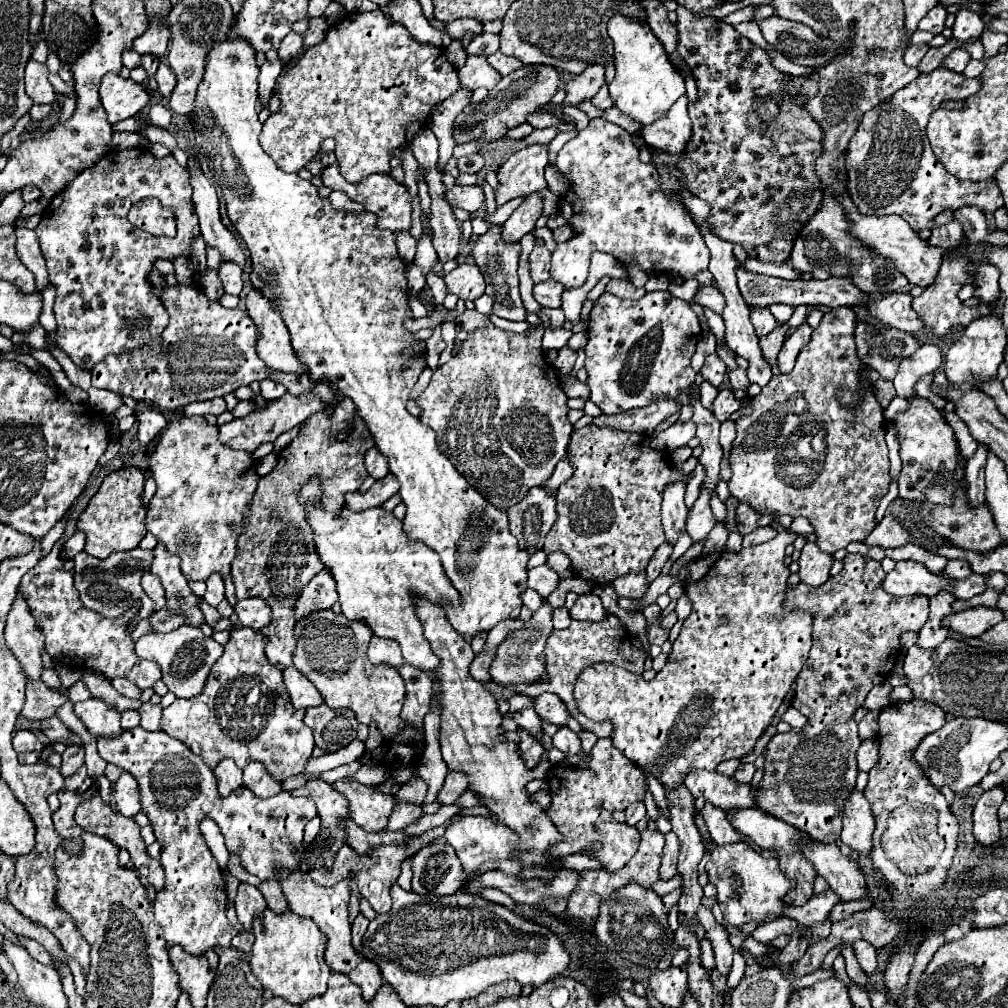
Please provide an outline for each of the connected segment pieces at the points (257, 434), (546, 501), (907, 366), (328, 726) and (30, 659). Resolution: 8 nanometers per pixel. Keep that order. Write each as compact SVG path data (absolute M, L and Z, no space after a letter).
M324 381L322 383L312 383L312 385L314 385L314 391L312 393L306 393L302 397L292 397L292 395L286 393L282 399L272 401L268 405L268 409L252 411L246 417L240 417L240 419L234 419L234 421L222 425L220 427L220 441L224 445L232 447L232 449L240 449L240 451L252 453L258 445L262 445L266 441L276 441L276 437L282 435L284 431L294 429L296 425L304 423L312 413L324 409L326 405L336 405L340 401L340 397L334 393L334 389L330 385L326 385Z
M534 487L518 505L508 511L510 531L518 539L520 549L530 555L544 547L546 533L556 521L556 497L546 493L544 487Z
M920 345L920 349L916 349L916 353L912 353L912 357L906 357L900 363L898 373L894 377L896 393L900 397L912 397L914 395L914 383L922 375L938 371L940 365L942 365L940 349L936 345Z
M328 705L306 711L304 723L312 729L316 747L324 751L338 751L356 739L358 721L350 709L332 709Z
M18 593L18 597L12 603L4 637L8 649L22 663L26 677L38 681L42 673L40 651L44 649L44 635L40 633L40 627L36 625L36 619L32 617L22 593Z

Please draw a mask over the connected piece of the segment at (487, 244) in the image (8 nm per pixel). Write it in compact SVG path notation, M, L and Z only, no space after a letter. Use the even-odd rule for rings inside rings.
M490 227L484 235L478 237L470 255L472 255L474 263L480 267L480 271L484 273L486 295L490 295L494 299L494 315L508 319L508 321L524 321L526 309L524 309L520 293L518 293L518 273L516 273L522 247L520 247L520 243L508 245L508 241L504 241L500 237L500 233L502 233L502 227Z

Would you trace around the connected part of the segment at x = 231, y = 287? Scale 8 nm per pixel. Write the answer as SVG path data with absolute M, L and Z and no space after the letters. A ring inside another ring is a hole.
M222 263L218 273L220 273L220 279L222 279L224 291L230 293L230 295L240 295L240 291L242 291L242 269L240 269L240 265Z

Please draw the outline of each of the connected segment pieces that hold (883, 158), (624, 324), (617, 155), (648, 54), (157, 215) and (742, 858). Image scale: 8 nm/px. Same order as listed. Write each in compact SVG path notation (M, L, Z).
M936 69L920 75L910 85L898 89L888 101L882 101L864 113L858 131L846 149L848 191L864 215L900 215L914 231L932 229L934 217L946 209L956 211L964 205L976 205L984 213L1002 207L1000 189L994 179L988 181L960 180L952 177L932 155L926 137L928 117L946 99L964 99L980 89L980 77L964 79L960 73Z
M668 291L646 293L638 301L624 301L614 295L600 295L590 313L588 325L588 343L586 343L586 371L590 401L596 403L602 413L616 415L628 409L650 405L660 397L682 397L684 389L694 383L696 373L690 367L690 359L696 351L696 343L702 335L698 315L682 299L672 297Z
M606 119L590 121L586 129L578 131L576 137L560 149L556 167L570 181L570 191L562 197L562 215L566 217L568 225L576 229L576 237L572 241L560 243L552 253L550 275L564 287L580 287L586 281L592 251L610 253L626 267L638 265L646 273L678 273L684 279L692 279L698 271L708 267L710 253L704 245L700 229L692 221L692 215L682 203L674 203L658 189L660 177L656 167L638 159L638 149L632 143L630 133L622 127Z
M616 13L608 19L608 35L614 45L616 67L616 77L612 79L612 83L608 83L614 105L642 125L660 119L664 113L668 113L674 101L686 93L682 75L672 67L672 63L668 61L668 53L664 53L660 41L652 37L648 25Z
M156 199L138 201L130 213L128 221L156 237L176 237L176 217L172 207L160 205Z
M728 843L712 851L706 863L708 881L718 889L718 903L730 925L744 925L752 919L772 921L786 909L782 897L792 889L792 881L782 873L778 859L764 859L756 849L746 843Z

